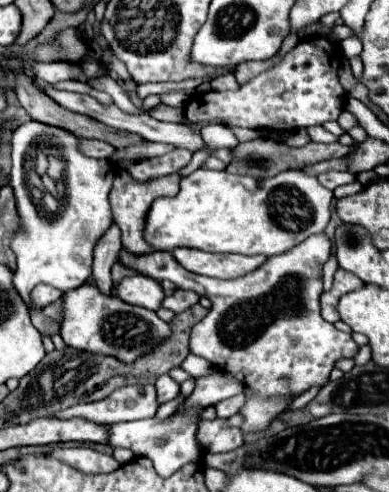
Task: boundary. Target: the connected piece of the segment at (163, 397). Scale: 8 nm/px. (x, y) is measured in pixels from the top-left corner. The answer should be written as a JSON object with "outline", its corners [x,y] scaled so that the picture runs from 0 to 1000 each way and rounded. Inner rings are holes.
{"outline":[[[434,760],[414,762],[404,770],[398,787],[404,787],[404,815],[409,819],[429,819],[460,803],[460,778],[450,778]]]}

